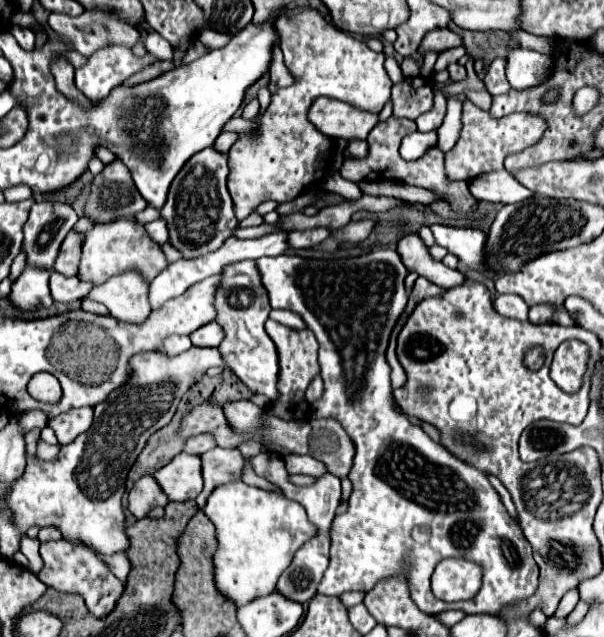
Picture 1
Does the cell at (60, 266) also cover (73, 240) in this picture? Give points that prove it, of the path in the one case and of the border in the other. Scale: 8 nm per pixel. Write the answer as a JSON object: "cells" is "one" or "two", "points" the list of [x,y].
{"cells":"one","points":[[63,257]]}

